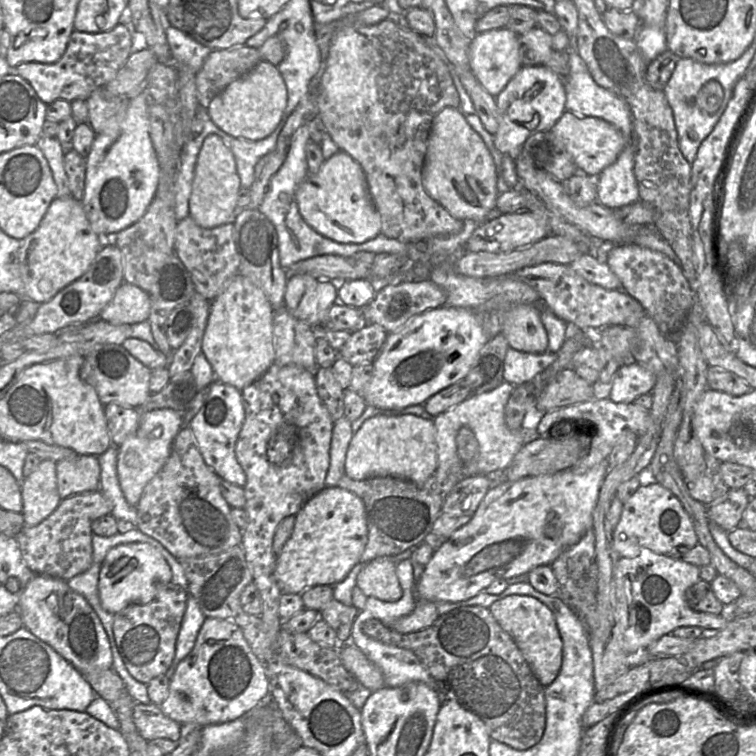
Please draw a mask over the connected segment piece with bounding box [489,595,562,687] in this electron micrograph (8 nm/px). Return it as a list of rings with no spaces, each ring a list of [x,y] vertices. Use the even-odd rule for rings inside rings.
[[[510,595],[489,607],[501,628],[515,641],[539,682],[544,686],[557,677],[562,663],[562,640],[550,609],[537,599],[526,595]]]

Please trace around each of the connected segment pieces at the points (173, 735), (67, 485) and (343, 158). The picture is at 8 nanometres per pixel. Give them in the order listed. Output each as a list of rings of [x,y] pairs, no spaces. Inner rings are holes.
[[[136,703],[133,721],[139,734],[147,741],[167,738],[176,742],[180,738],[181,725],[167,717],[159,705]]]
[[[77,455],[56,463],[57,488],[61,500],[100,487],[100,464],[93,455]]]
[[[344,151],[324,160],[317,173],[307,176],[296,191],[296,201],[305,222],[319,234],[338,243],[361,244],[381,233],[381,218],[369,192],[366,175],[360,164]]]

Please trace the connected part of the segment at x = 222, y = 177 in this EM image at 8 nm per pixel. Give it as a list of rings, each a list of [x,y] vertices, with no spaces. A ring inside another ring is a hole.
[[[217,135],[205,138],[194,171],[192,192],[189,200],[189,216],[202,228],[214,228],[233,222],[237,214],[237,198],[240,178],[230,148]]]

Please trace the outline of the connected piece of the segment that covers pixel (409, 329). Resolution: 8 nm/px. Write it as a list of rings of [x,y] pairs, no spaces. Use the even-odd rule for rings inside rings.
[[[442,306],[410,318],[401,328],[388,333],[380,353],[373,361],[373,376],[360,394],[367,405],[380,409],[403,409],[421,405],[430,397],[464,379],[475,364],[480,350],[489,341],[482,317],[471,309]]]

